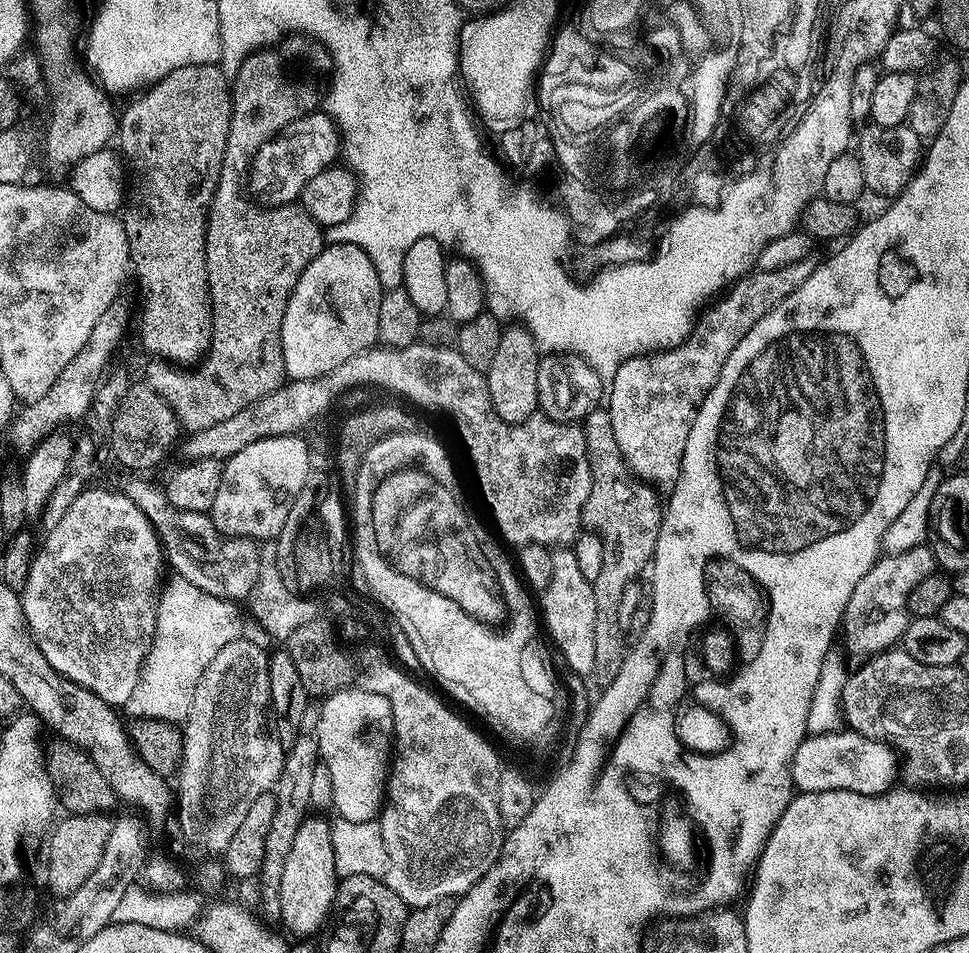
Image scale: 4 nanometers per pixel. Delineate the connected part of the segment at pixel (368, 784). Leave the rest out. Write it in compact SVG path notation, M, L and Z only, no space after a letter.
M345 686L323 697L314 735L319 763L328 771L335 815L346 822L373 822L379 817L390 771L392 715L382 694Z

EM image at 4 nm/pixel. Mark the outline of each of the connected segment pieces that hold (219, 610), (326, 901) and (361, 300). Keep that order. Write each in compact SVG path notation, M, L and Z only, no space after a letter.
M174 576L156 600L153 607L152 627L145 654L138 668L136 682L129 698L124 705L132 718L156 718L171 723L183 721L188 714L188 699L199 674L209 659L217 653L220 647L228 642L245 639L257 641L262 629L257 621L250 617L240 606L232 600L224 600L216 595L208 594L198 589L193 583Z
M305 818L298 826L293 845L286 855L282 867L281 885L278 886L280 899L278 917L284 923L283 931L293 932L296 936L312 936L316 931L320 932L332 912L337 883L329 821Z
M328 244L317 256L314 256L306 270L298 278L294 290L284 307L280 323L280 338L286 340L288 332L306 332L306 356L312 354L312 366L306 366L310 372L318 373L320 354L351 354L364 351L377 343L376 307L380 305L382 289L378 282L378 274L370 258L358 246L353 244Z

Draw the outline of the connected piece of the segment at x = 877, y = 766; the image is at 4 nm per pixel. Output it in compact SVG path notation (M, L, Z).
M855 730L821 732L804 737L798 750L792 756L792 782L800 792L821 792L822 790L850 790L867 796L877 796L889 791L897 783L898 752L893 745L880 738L869 738Z

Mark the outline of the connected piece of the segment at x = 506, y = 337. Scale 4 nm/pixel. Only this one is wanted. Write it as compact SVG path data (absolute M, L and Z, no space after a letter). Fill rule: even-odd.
M505 327L500 333L498 351L494 354L494 362L486 369L488 393L490 402L507 424L525 424L531 416L537 415L540 403L538 402L538 366L540 365L541 349L536 346L534 339L527 328Z

